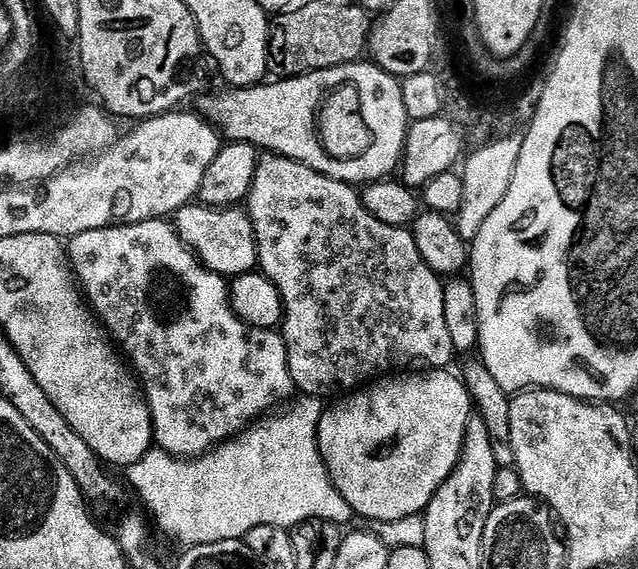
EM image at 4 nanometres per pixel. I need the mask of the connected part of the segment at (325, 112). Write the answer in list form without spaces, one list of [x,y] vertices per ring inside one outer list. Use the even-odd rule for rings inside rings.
[[[361,59],[350,65],[314,71],[301,77],[276,79],[271,83],[273,85],[224,87],[221,93],[209,92],[199,98],[198,112],[204,120],[212,122],[229,142],[241,141],[255,145],[264,153],[294,159],[322,175],[347,181],[353,187],[391,178],[395,174],[392,172],[401,168],[410,122],[406,103],[402,103],[402,84],[385,69]]]

